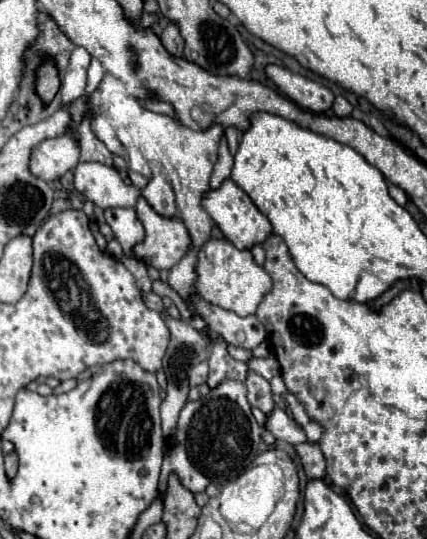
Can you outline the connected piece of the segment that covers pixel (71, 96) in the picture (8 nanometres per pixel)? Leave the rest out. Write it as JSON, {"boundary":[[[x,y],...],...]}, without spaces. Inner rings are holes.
{"boundary":[[[75,47],[69,59],[69,67],[65,71],[65,79],[61,83],[61,105],[69,105],[85,91],[85,77],[89,67],[91,55],[83,47]]]}

